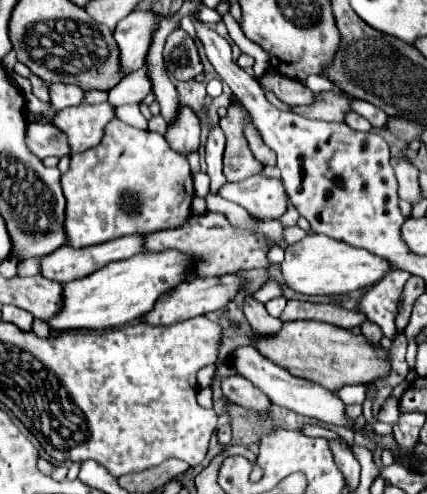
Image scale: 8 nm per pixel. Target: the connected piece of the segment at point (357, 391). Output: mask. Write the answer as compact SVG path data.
M344 386L338 390L338 396L344 404L354 404L354 402L364 402L364 394L366 394L366 386Z

